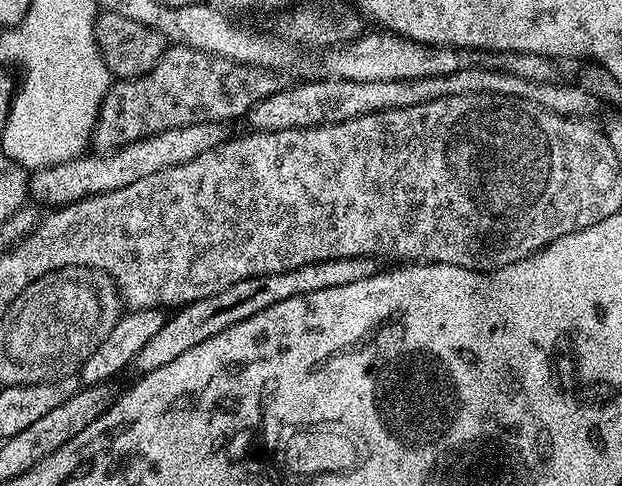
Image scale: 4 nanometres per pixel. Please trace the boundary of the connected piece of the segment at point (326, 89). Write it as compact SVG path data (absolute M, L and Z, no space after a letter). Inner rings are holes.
M474 65L459 69L448 75L430 75L418 79L386 79L374 83L350 82L340 80L301 80L298 85L285 84L274 95L254 103L246 114L246 121L249 121L251 128L258 133L269 133L270 131L286 131L287 129L305 129L315 125L329 125L346 119L361 117L367 113L377 113L387 109L401 109L402 107L414 107L418 103L430 103L434 99L453 97L454 95L478 95L489 93L490 95L506 95L526 99L530 103L538 103L538 107L546 107L546 111L554 111L563 117L578 117L581 119L591 118L591 113L598 107L598 100L588 91L579 88L576 83L564 85L560 81L550 83L538 83L530 79L524 79L522 75L511 74L505 69L484 69L481 65Z

